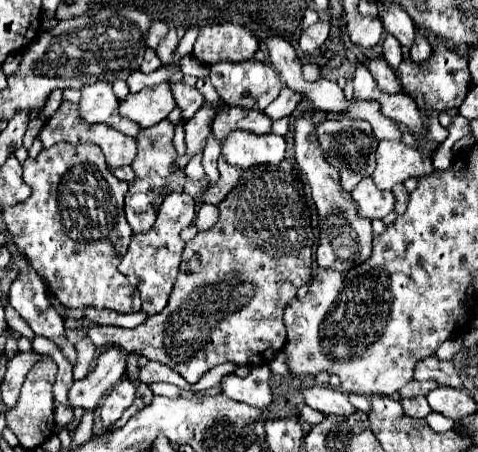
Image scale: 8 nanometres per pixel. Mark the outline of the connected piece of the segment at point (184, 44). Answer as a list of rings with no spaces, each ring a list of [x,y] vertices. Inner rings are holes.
[[[188,28],[186,30],[185,35],[179,41],[179,45],[175,52],[174,58],[172,59],[172,62],[166,64],[166,66],[177,64],[183,56],[192,52],[193,45],[197,39],[199,31],[200,28]]]

